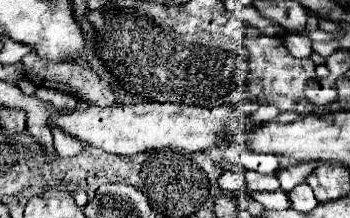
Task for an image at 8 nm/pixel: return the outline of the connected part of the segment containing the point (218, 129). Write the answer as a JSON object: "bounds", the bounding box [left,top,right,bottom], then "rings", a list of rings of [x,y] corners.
{"bounds":[49,103,253,155],"rings":[[[135,103],[135,105],[113,105],[113,107],[89,107],[85,111],[63,111],[49,119],[49,125],[61,127],[69,135],[99,147],[107,153],[115,155],[135,155],[149,149],[183,149],[183,151],[209,151],[219,147],[221,143],[231,143],[233,135],[237,135],[245,127],[253,127],[249,115],[237,113],[235,109],[221,107],[189,107],[179,103]]]}

